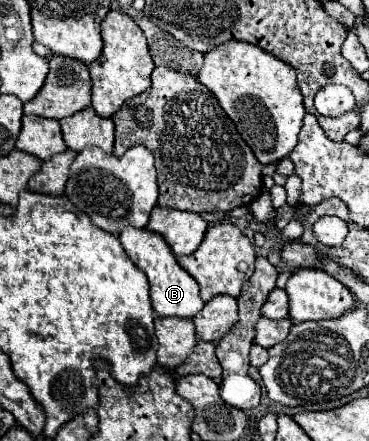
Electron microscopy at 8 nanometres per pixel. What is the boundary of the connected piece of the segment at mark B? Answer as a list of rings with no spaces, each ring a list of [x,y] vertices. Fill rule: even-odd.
[[[123,228],[119,232],[119,240],[125,248],[125,252],[129,254],[129,258],[137,264],[137,268],[141,268],[149,280],[151,286],[151,304],[153,310],[159,316],[177,316],[177,318],[193,318],[201,308],[203,308],[203,300],[199,296],[199,284],[195,284],[195,280],[183,272],[183,268],[177,264],[175,254],[171,252],[171,248],[167,248],[167,242],[157,236],[155,232],[143,228]]]

